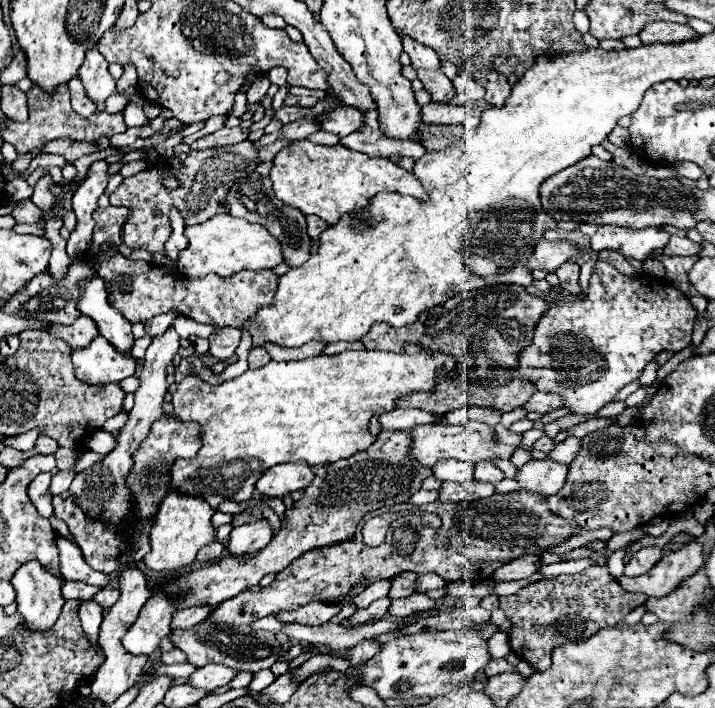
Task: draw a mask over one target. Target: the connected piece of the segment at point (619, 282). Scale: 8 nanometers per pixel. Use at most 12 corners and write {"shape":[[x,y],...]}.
{"shape":[[596,261],[520,353],[540,391],[594,415],[696,311],[664,279]]}

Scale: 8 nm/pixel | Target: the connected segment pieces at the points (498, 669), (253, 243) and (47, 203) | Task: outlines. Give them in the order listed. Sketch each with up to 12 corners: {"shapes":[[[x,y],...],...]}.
{"shapes":[[[492,659],[484,667],[484,675],[500,675],[516,671],[506,659]],[[232,215],[186,227],[186,277],[282,263],[264,225]],[[46,173],[34,185],[32,203],[50,213],[54,197],[48,187],[52,177]]]}

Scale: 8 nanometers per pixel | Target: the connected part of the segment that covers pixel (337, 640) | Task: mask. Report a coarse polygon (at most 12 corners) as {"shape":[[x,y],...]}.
{"shape":[[384,617],[362,627],[333,621],[313,627],[291,622],[295,641],[348,651],[406,619]]}

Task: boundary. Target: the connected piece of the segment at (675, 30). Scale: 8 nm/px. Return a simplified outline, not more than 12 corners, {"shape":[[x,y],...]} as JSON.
{"shape":[[650,23],[640,31],[644,45],[684,43],[698,33],[688,25]]}

